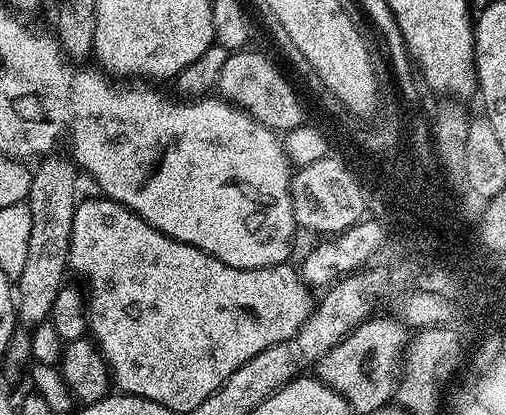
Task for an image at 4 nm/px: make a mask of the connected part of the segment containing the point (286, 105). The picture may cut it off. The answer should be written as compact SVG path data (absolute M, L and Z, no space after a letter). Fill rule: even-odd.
M237 50L228 55L218 76L218 93L250 113L271 131L285 134L289 129L306 123L307 116L303 104L292 84L265 55L247 51Z

